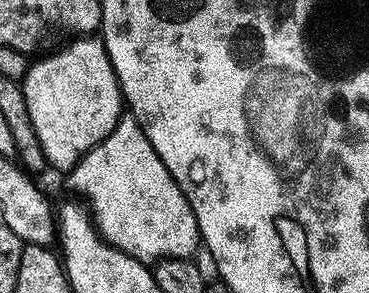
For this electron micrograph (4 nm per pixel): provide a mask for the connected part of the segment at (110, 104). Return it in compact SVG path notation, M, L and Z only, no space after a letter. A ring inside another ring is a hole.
M88 35L71 39L62 47L54 50L59 52L46 54L51 56L38 58L43 60L27 70L20 83L36 138L44 146L47 165L51 169L69 170L101 140L108 138L124 115L124 101L122 87L118 85L101 39Z

